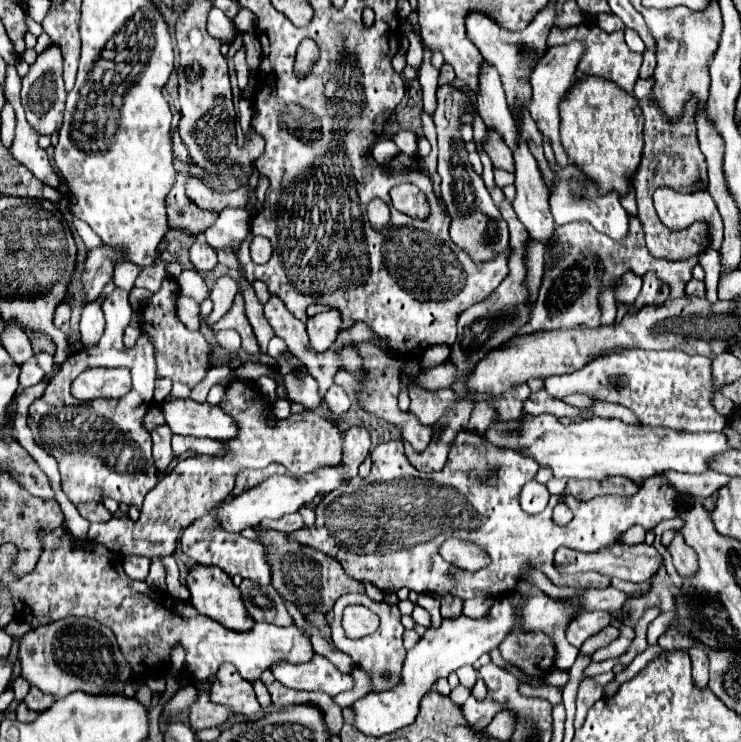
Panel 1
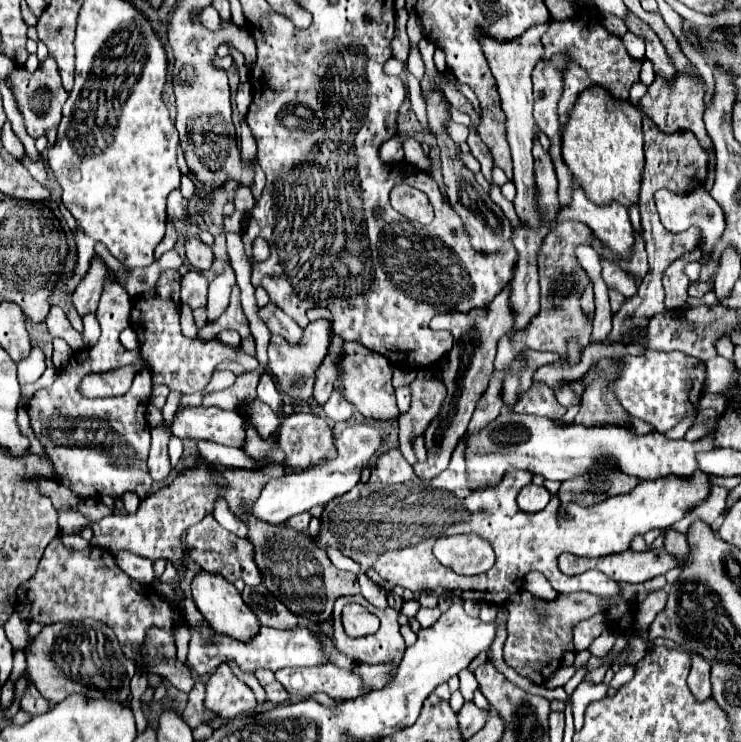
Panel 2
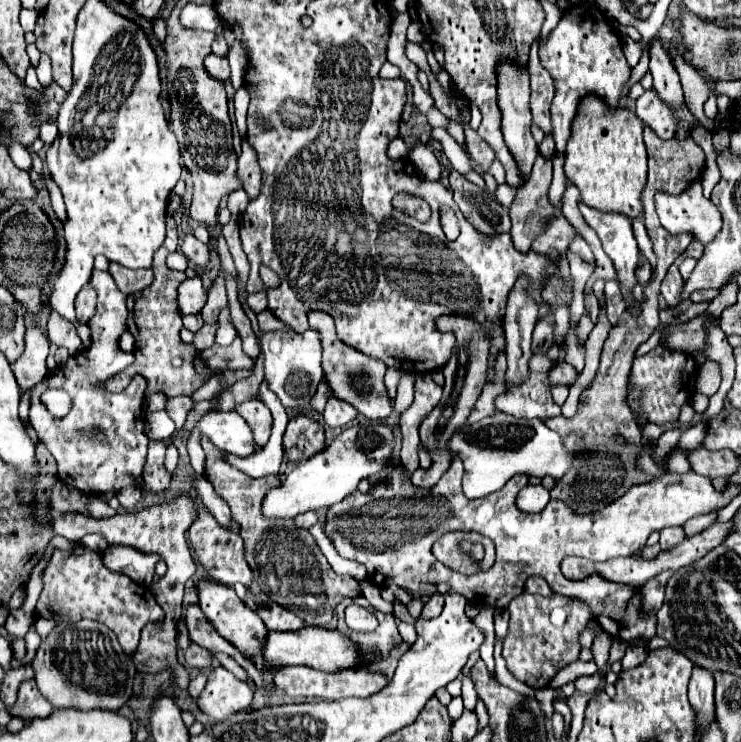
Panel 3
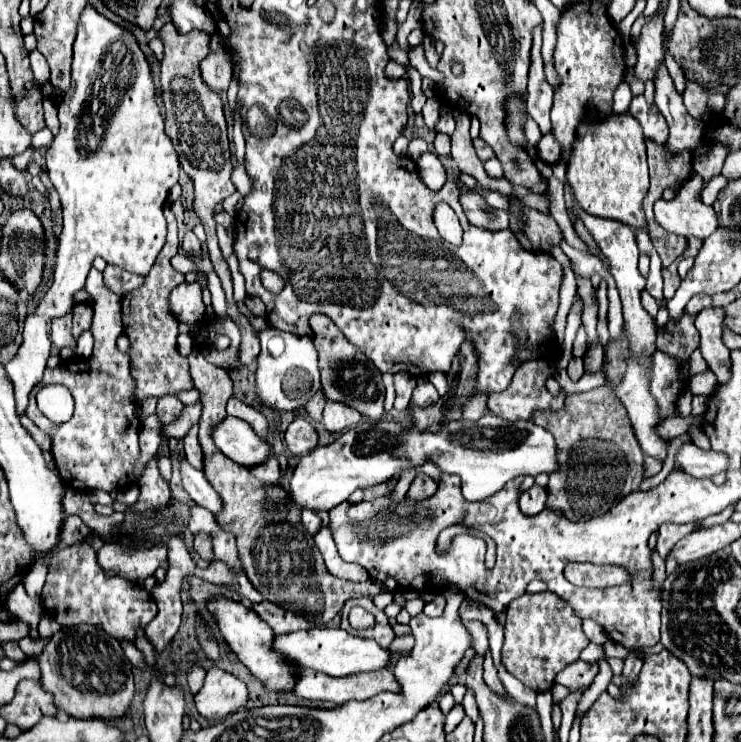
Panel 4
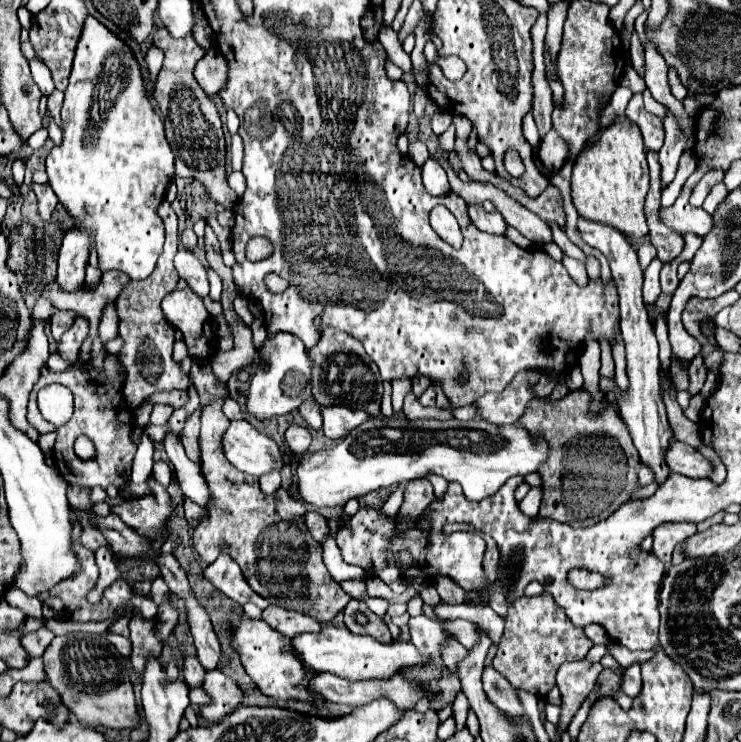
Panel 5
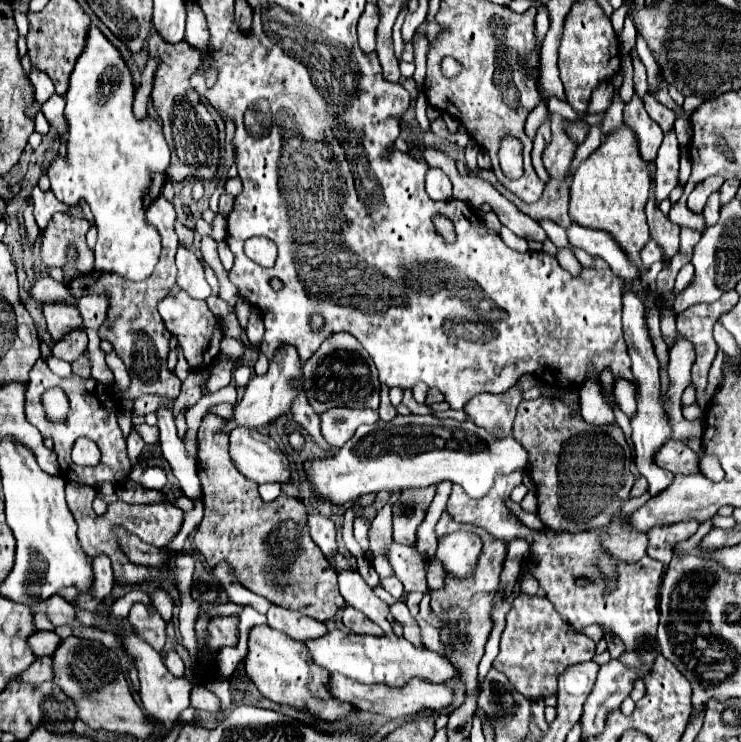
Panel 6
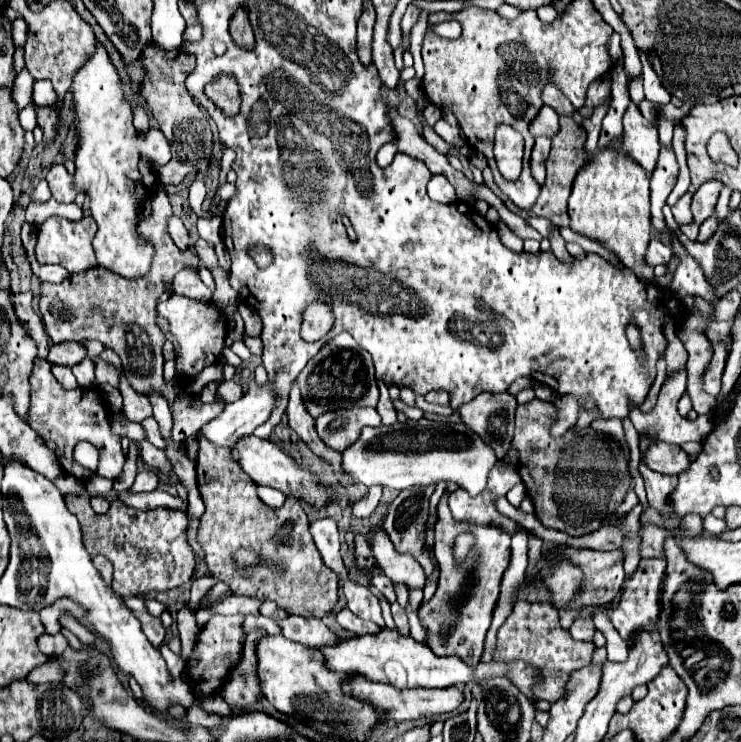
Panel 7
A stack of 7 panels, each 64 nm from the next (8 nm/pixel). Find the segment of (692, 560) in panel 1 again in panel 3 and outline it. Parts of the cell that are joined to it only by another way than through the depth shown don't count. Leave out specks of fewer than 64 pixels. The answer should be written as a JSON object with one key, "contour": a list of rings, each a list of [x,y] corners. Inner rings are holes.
{"contour":[[[680,526],[664,528],[664,530],[660,532],[660,546],[662,546],[662,550],[666,550],[672,548],[672,546],[676,546],[676,544],[680,544],[680,540],[684,540],[684,538],[686,538],[686,536],[684,536],[684,530],[682,530]]]}

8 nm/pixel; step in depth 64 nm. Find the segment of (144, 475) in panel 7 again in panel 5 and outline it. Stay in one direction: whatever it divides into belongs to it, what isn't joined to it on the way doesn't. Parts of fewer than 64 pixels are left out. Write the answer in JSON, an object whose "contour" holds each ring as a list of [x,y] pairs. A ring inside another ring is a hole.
{"contour":[[[156,462],[154,464],[154,468],[152,468],[152,476],[160,482],[160,484],[164,484],[164,486],[168,486],[170,484],[170,466],[166,464],[166,462]]]}

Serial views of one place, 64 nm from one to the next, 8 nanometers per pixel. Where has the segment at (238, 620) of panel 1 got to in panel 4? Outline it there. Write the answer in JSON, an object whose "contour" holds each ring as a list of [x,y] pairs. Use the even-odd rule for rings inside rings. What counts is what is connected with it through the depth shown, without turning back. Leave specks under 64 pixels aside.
{"contour":[[[214,596],[204,606],[206,606],[208,614],[216,620],[226,644],[234,650],[238,660],[256,678],[260,678],[268,686],[268,690],[286,690],[286,692],[290,692],[294,688],[294,672],[296,672],[294,666],[288,664],[282,656],[278,656],[272,650],[274,632],[272,632],[272,628],[268,628],[268,624],[264,624],[264,620],[260,620],[260,616],[256,616],[254,610],[250,610],[242,602],[236,602],[236,600],[226,598],[226,596]]]}

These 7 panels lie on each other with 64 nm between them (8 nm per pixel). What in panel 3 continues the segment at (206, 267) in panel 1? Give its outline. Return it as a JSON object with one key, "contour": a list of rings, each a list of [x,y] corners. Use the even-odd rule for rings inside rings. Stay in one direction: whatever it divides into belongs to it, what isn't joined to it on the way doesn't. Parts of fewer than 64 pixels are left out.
{"contour":[[[188,234],[188,236],[184,238],[182,252],[186,254],[186,258],[188,258],[192,264],[196,264],[196,266],[200,266],[200,268],[208,266],[208,262],[210,262],[210,246],[208,246],[208,244],[202,244],[198,238],[194,238],[194,234]]]}

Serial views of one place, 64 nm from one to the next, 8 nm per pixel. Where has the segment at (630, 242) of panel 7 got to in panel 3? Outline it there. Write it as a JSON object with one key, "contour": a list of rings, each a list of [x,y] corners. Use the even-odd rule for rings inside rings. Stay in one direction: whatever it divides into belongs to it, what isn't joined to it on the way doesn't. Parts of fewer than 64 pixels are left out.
{"contour":[[[588,94],[580,100],[578,112],[572,120],[572,134],[566,144],[564,172],[566,178],[578,186],[580,200],[584,204],[602,212],[620,212],[628,218],[642,214],[640,192],[646,184],[646,148],[642,142],[642,126],[642,120],[634,112],[628,108],[608,108],[606,102],[596,94]]]}

